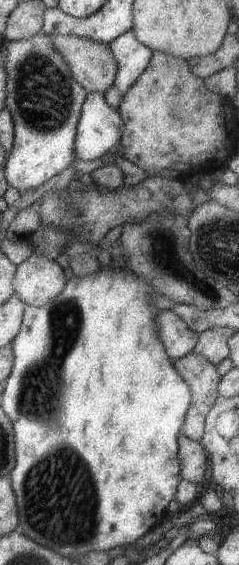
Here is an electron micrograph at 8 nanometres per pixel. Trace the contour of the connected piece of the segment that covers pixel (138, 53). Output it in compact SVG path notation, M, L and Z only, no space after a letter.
M131 29L121 33L107 44L115 59L117 70L112 85L103 93L103 96L110 107L117 109L125 91L144 71L152 51L135 38Z

